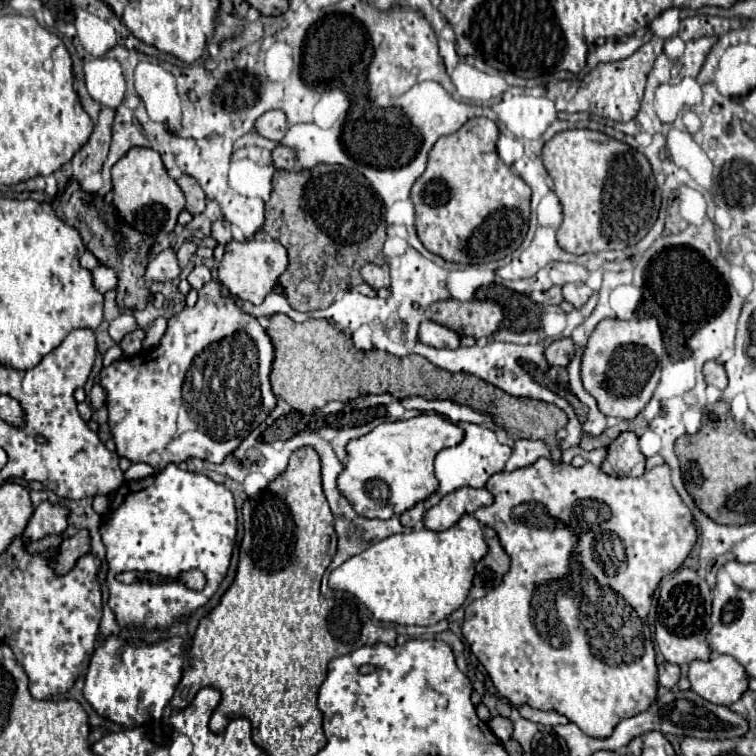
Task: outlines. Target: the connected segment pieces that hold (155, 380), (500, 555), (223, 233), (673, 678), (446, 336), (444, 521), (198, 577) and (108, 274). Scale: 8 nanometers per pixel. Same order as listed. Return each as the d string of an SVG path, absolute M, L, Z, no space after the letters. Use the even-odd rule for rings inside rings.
M217 282L205 284L205 288L199 290L199 300L193 308L185 306L179 314L169 318L167 332L157 348L147 350L141 356L135 354L125 360L117 360L101 370L101 386L107 394L109 426L117 444L117 454L129 458L131 462L145 462L153 466L155 472L161 472L165 464L179 464L191 456L199 456L201 460L221 464L225 456L231 454L251 432L251 422L255 420L255 426L259 426L277 406L277 396L273 394L269 382L273 354L273 342L267 330L259 324L259 320L237 308L231 296L223 296ZM253 342L259 360L259 382L253 382ZM185 400L189 414L193 414L197 426L195 430L179 432L177 414Z
M485 528L485 542L489 546L489 552L483 556L483 560L477 564L477 576L475 576L475 586L483 586L487 590L495 588L503 574L509 570L509 556L499 544L499 538L493 528Z
M217 220L217 222L213 222L211 238L215 238L217 244L221 244L221 246L225 246L227 242L231 242L231 224L229 224L227 220Z
M669 662L659 664L659 684L661 686L675 688L677 680L679 680L679 666L677 664L669 664Z
M423 320L419 324L419 342L433 346L433 348L457 348L459 346L459 336L431 320Z
M457 488L441 498L439 504L425 512L425 526L429 530L451 528L463 514L473 514L481 506L493 504L487 488Z
M196 569L180 574L179 580L181 580L189 589L197 591L202 590L206 584L204 574Z
M97 266L93 270L93 282L95 282L95 288L105 294L109 290L113 290L117 286L117 274L111 270L111 268L105 268L105 266Z

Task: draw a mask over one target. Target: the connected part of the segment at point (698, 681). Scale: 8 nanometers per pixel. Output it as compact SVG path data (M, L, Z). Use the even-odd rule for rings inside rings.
M717 656L713 660L695 660L689 664L687 678L691 690L711 704L731 706L747 690L747 674L733 656Z

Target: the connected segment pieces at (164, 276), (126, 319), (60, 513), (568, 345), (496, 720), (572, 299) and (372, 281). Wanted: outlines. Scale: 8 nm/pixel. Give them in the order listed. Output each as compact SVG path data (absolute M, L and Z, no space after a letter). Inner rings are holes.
M163 250L157 258L153 258L147 264L145 270L145 280L147 282L165 282L165 280L173 280L179 276L179 262L177 262L177 254L175 250Z
M127 310L127 312L123 312L119 318L115 318L115 320L109 324L109 334L111 334L113 340L121 340L121 336L133 332L135 328L137 328L137 324L135 324L131 312Z
M41 502L23 532L23 542L41 540L49 534L61 534L67 528L67 514L69 512L61 504Z
M561 338L551 342L545 348L545 358L549 362L549 366L567 366L573 358L573 340L571 338Z
M493 716L487 724L489 724L491 732L493 732L493 734L495 734L501 742L509 740L509 738L511 738L511 734L513 734L513 724L509 722L509 718L503 718L503 716Z
M571 282L571 284L565 284L563 286L563 298L573 304L573 308L581 308L589 296L591 296L591 288L587 288L583 282Z
M365 264L363 270L363 280L371 286L371 288L387 288L389 286L389 274L385 270L385 266L377 266L377 264Z

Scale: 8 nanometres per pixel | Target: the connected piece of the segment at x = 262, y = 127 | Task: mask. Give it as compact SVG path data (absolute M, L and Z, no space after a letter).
M269 110L263 116L257 118L255 122L255 130L269 140L281 140L281 136L285 136L287 132L287 120L285 114L281 110Z

